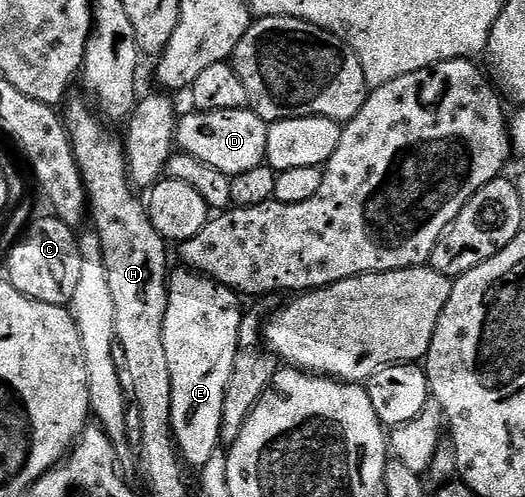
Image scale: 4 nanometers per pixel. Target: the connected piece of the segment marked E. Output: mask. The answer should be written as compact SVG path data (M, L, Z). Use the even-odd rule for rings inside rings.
M184 266L169 277L163 346L171 369L171 426L180 459L200 470L222 447L223 398L239 346L242 297L227 286Z

